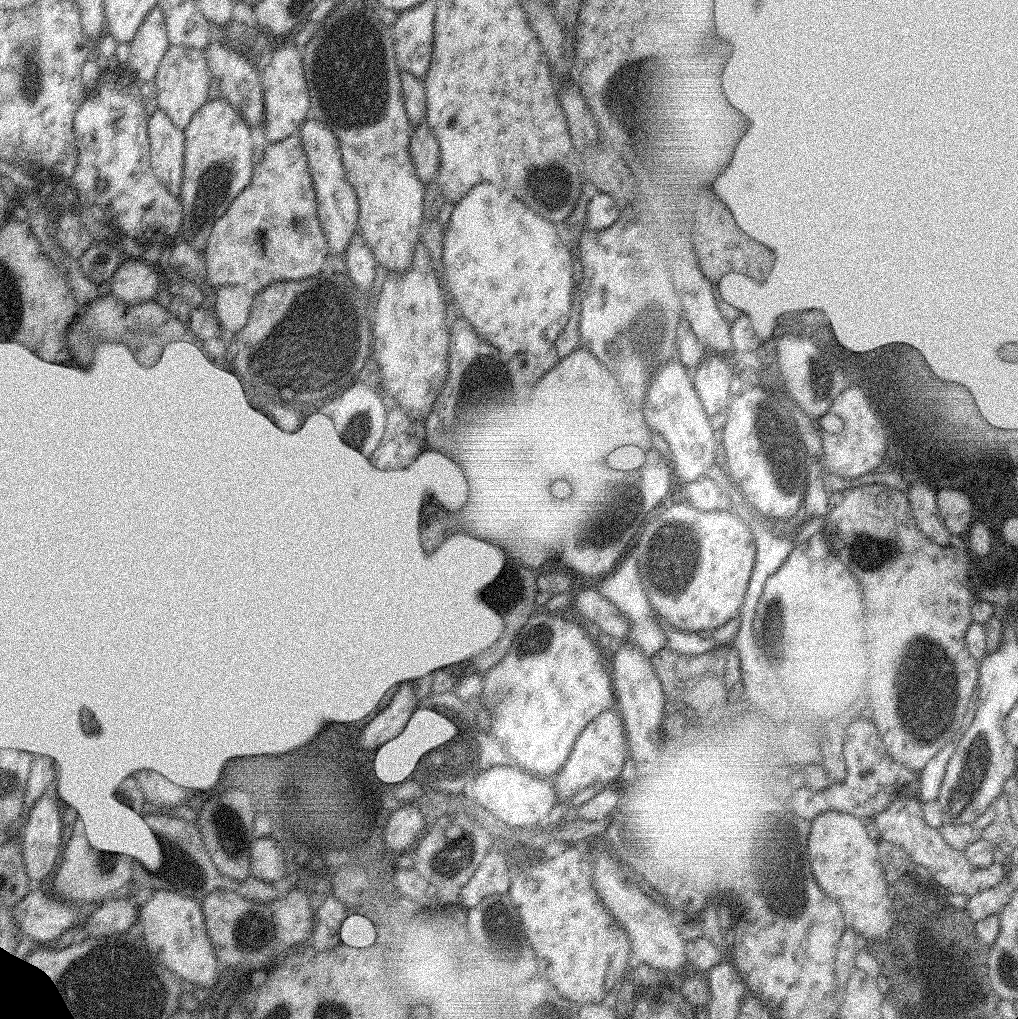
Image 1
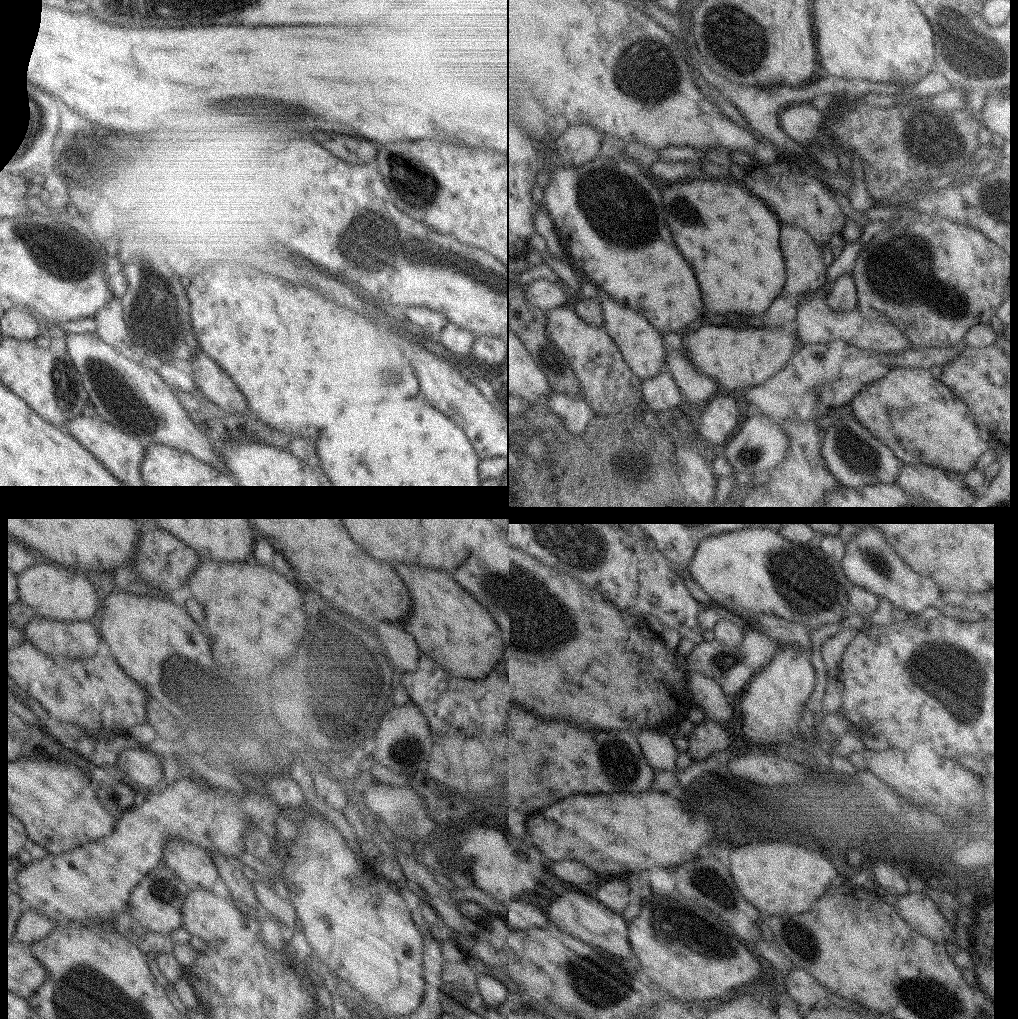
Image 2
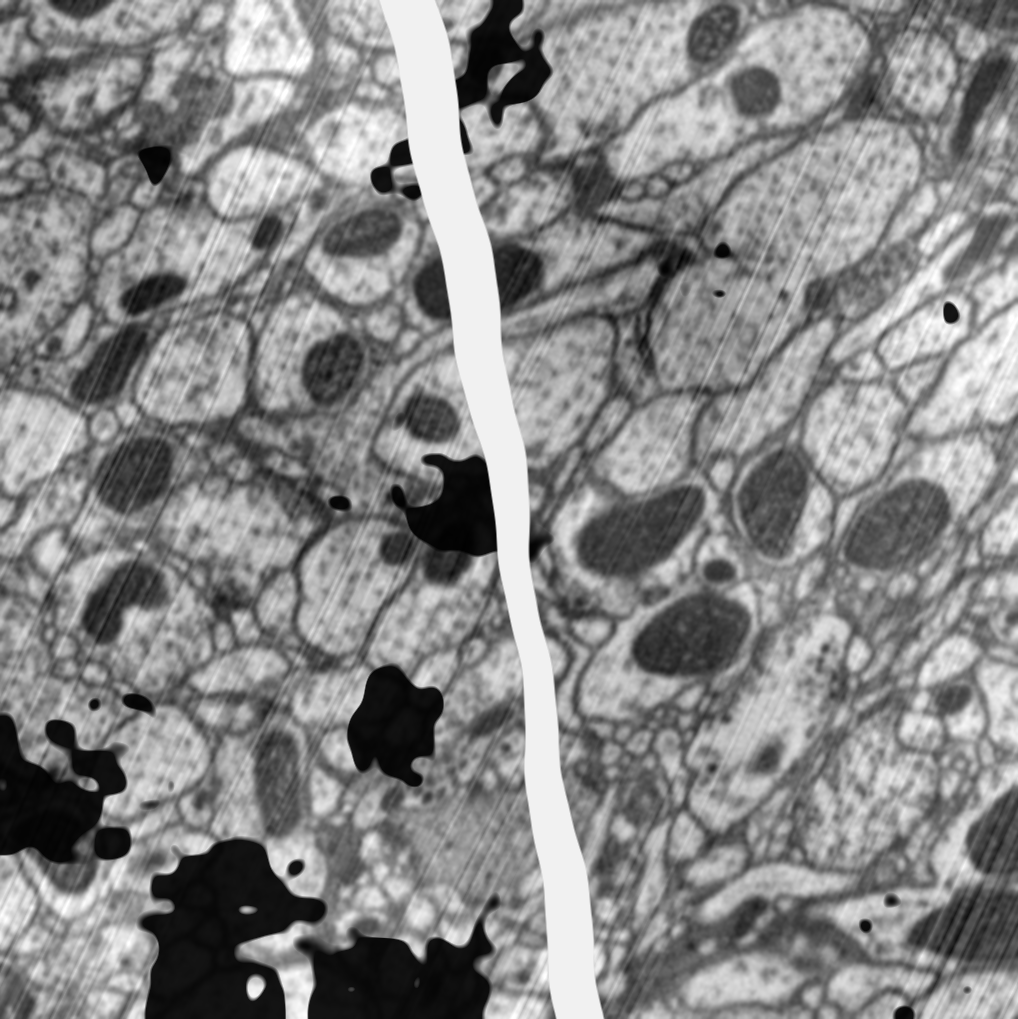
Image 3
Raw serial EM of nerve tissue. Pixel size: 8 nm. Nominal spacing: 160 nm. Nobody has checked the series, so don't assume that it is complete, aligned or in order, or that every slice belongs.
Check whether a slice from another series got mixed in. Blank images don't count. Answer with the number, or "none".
none

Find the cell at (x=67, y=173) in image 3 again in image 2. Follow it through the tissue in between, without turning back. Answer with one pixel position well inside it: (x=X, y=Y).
(x=979, y=853)

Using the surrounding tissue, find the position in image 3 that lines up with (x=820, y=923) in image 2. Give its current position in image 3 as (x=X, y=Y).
(x=225, y=222)

